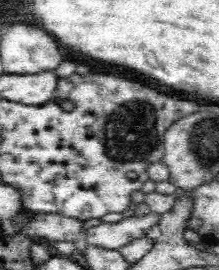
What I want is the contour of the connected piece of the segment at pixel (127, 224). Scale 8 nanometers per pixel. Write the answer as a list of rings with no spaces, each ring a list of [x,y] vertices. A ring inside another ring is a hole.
[[[150,212],[147,215],[123,218],[116,223],[102,222],[84,232],[85,241],[94,247],[118,250],[146,236],[148,230],[159,223],[160,218],[161,214]]]

